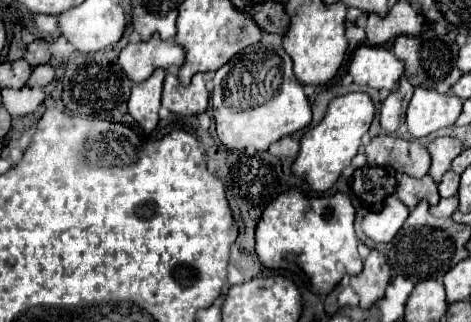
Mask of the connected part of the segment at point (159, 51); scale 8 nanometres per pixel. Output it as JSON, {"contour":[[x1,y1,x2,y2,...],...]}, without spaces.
{"contour":[[153,34,147,42,129,42,121,54,119,64,133,82,143,82,153,74,155,68,181,66,185,62,185,50,171,40,163,40]]}

